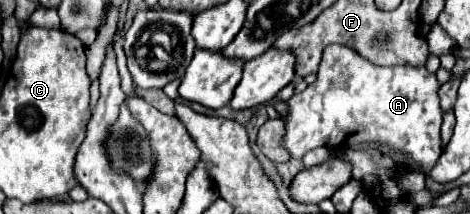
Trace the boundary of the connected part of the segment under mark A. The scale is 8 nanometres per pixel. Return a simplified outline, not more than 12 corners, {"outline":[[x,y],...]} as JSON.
{"outline":[[329,45],[283,147],[441,155],[437,77]]}

